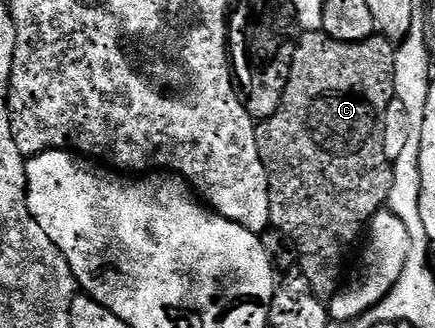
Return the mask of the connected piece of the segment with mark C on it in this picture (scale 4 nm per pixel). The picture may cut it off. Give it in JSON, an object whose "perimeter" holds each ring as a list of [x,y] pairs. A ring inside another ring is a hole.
{"perimeter":[[[305,32],[297,39],[295,56],[291,64],[291,72],[287,80],[287,88],[283,92],[283,100],[275,112],[275,116],[258,121],[257,143],[259,156],[263,160],[263,168],[269,181],[269,221],[272,229],[283,232],[293,244],[296,261],[299,263],[299,273],[305,277],[311,292],[316,298],[328,300],[336,296],[343,282],[341,269],[345,266],[345,257],[353,245],[362,241],[367,227],[380,210],[386,209],[393,183],[393,163],[387,160],[387,152],[383,152],[383,120],[387,116],[387,104],[394,98],[395,88],[395,58],[394,43],[384,36],[374,36],[362,42],[340,42],[329,38],[324,32]]]}

